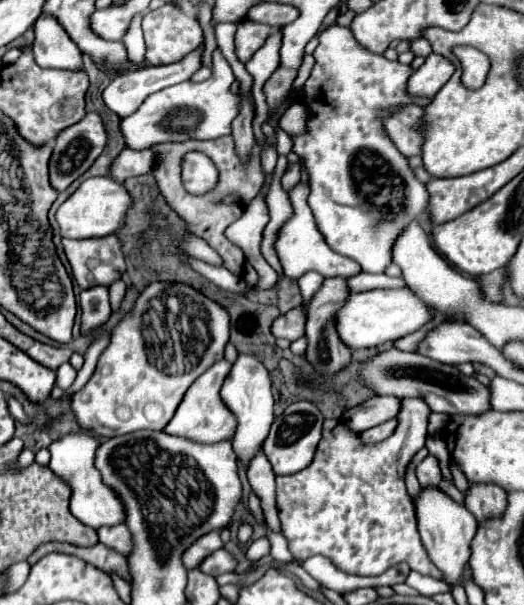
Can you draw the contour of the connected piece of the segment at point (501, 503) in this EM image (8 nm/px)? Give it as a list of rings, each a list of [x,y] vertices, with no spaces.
[[[471,483],[463,495],[465,495],[465,505],[475,515],[477,521],[501,515],[507,501],[505,489],[495,483]]]

